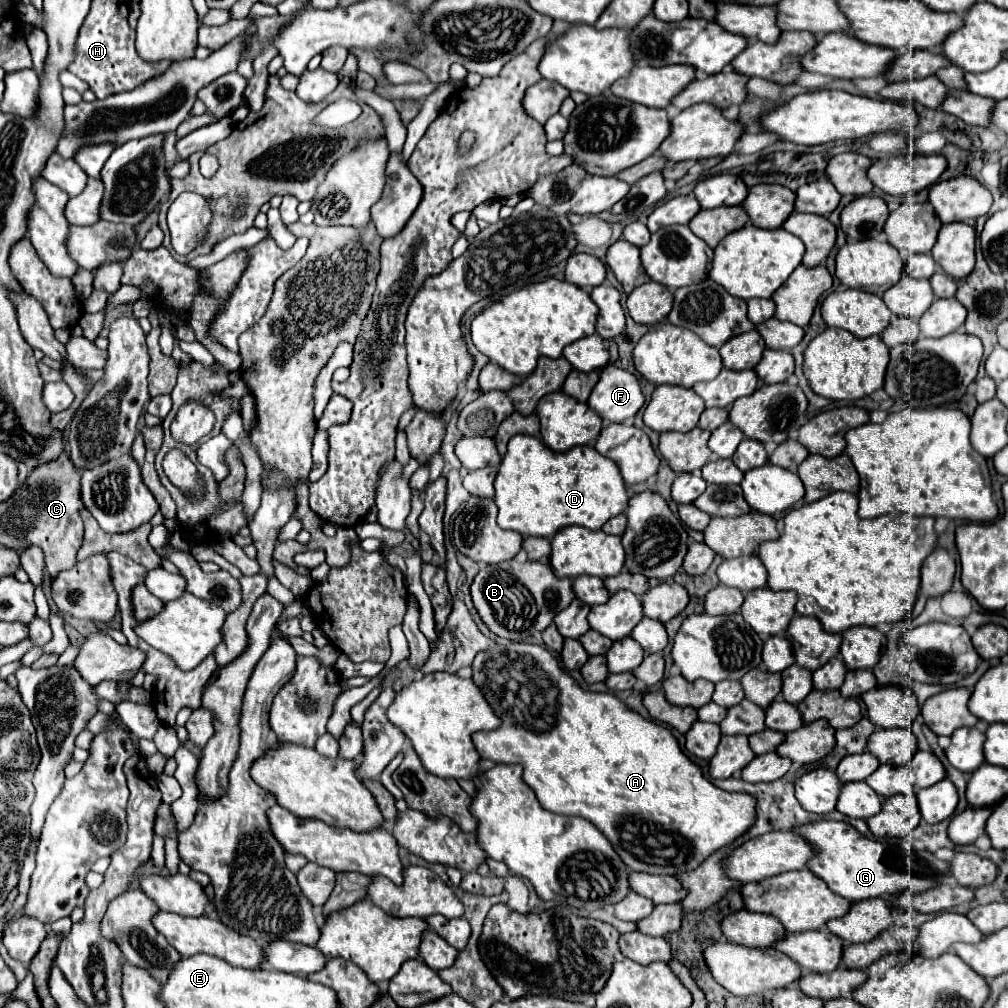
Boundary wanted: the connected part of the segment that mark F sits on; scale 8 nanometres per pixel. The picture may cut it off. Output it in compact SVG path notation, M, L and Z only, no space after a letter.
M609 364L601 370L599 382L595 384L587 404L601 414L605 422L625 422L639 412L645 404L645 396L635 374Z

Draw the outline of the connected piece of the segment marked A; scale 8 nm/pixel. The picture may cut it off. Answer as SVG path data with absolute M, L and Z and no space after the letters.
M499 642L493 648L479 652L473 660L473 682L479 686L479 690L483 692L485 700L489 702L489 706L493 708L495 716L499 716L501 726L491 730L491 732L475 732L473 734L473 744L477 748L477 752L481 754L481 758L493 760L495 764L523 764L523 782L535 792L537 800L551 812L555 814L567 814L567 816L581 816L585 820L591 820L599 832L611 842L613 850L621 856L621 860L625 862L625 866L629 870L635 872L647 872L647 874L679 874L679 872L689 872L695 870L709 854L713 854L715 850L731 844L735 838L739 838L755 820L755 798L749 794L733 794L727 790L721 790L717 786L713 786L709 780L705 780L701 768L691 762L683 750L679 748L675 736L671 734L669 728L643 718L639 712L629 710L629 706L619 700L613 694L597 694L597 692L587 692L583 690L573 676L569 676L559 660L545 648L539 644L527 644L527 642Z

